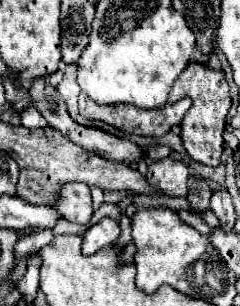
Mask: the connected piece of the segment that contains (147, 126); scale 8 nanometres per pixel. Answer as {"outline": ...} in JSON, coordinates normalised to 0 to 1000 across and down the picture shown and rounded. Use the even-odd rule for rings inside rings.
{"outline":[[[329,314],[338,379],[371,392],[446,399],[504,431],[579,438],[579,444],[696,438],[721,412],[754,399],[788,346],[796,346],[796,327],[763,320],[729,346],[696,340],[688,353],[663,353],[663,366],[596,366],[588,353],[563,353],[546,340],[488,340],[479,353],[413,353],[404,340],[379,340],[363,314]]]}

